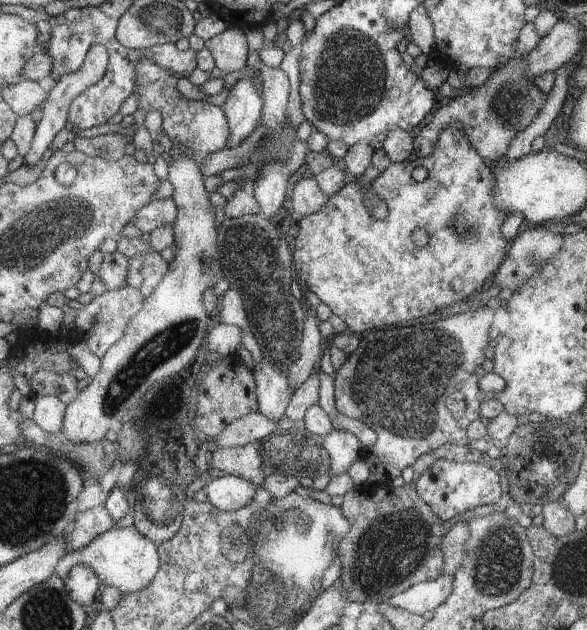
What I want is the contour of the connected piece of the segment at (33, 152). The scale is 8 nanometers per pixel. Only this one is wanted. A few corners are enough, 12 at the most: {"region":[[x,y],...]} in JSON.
{"region":[[93,44],[78,70],[47,85],[26,165],[41,159],[65,127],[71,102],[101,81],[109,58]]}

